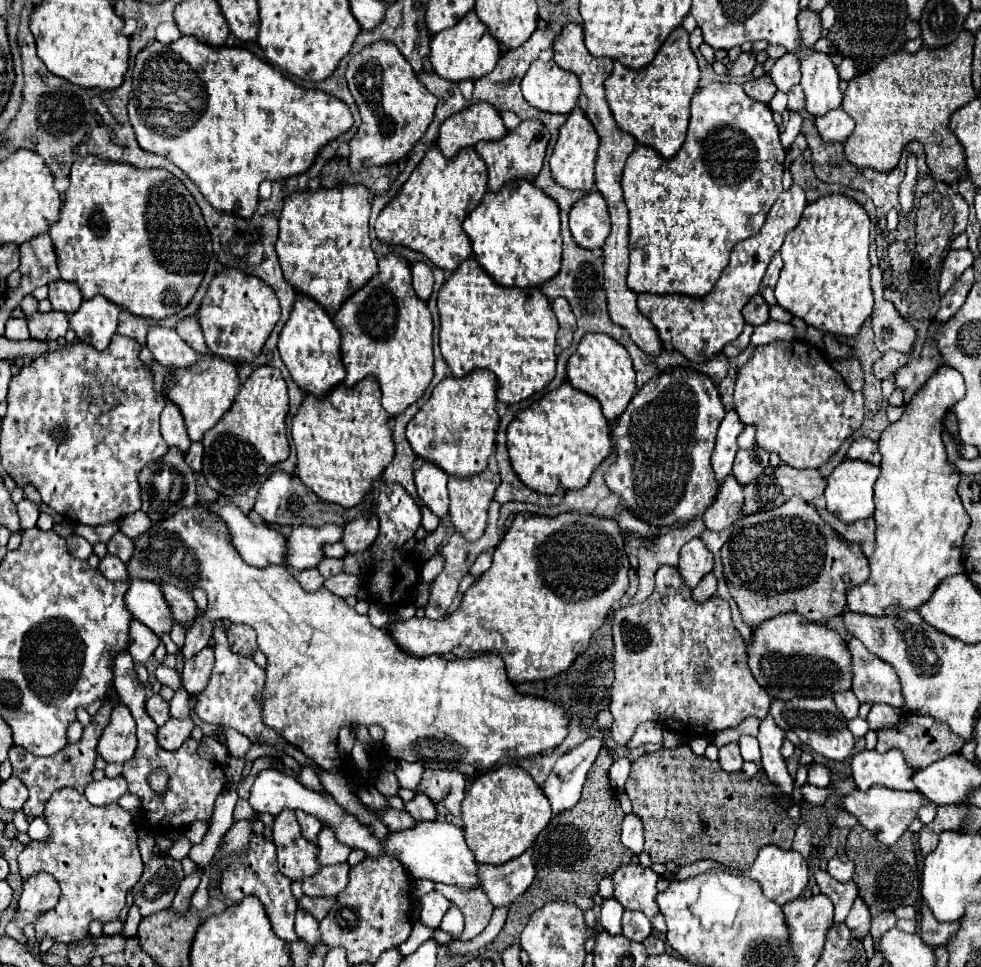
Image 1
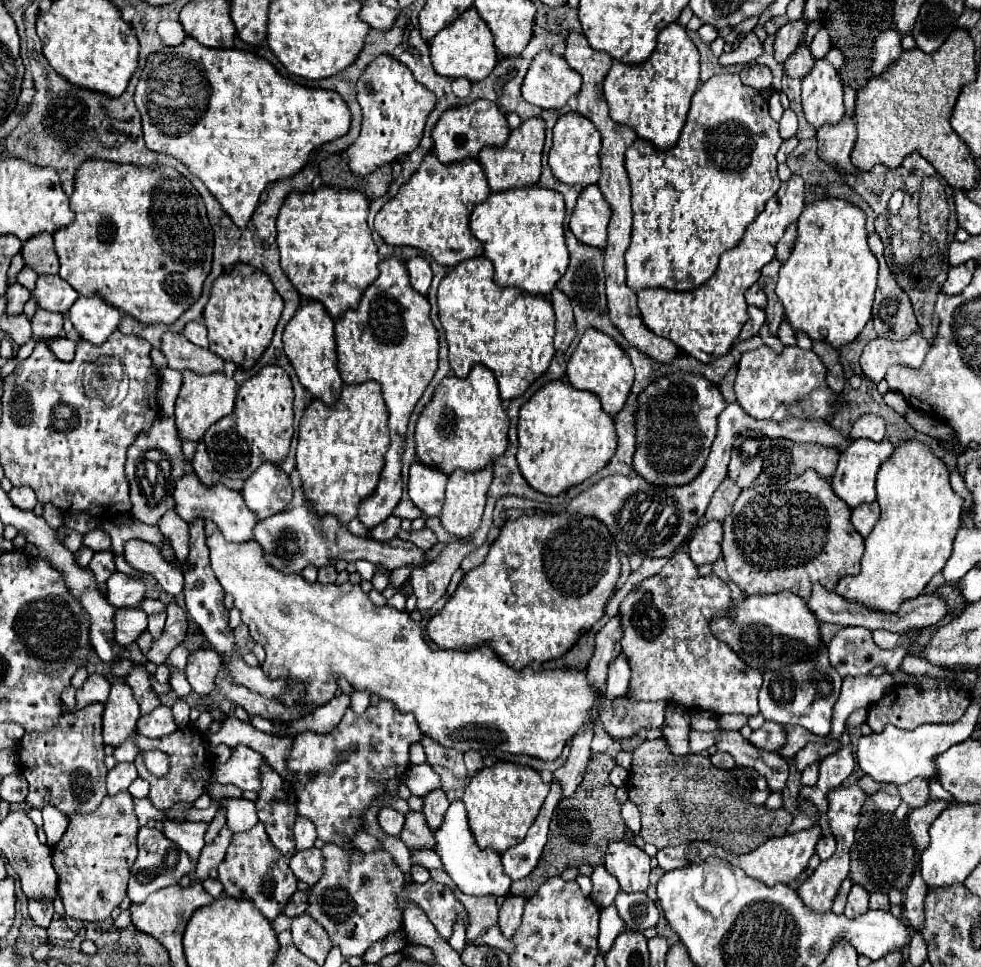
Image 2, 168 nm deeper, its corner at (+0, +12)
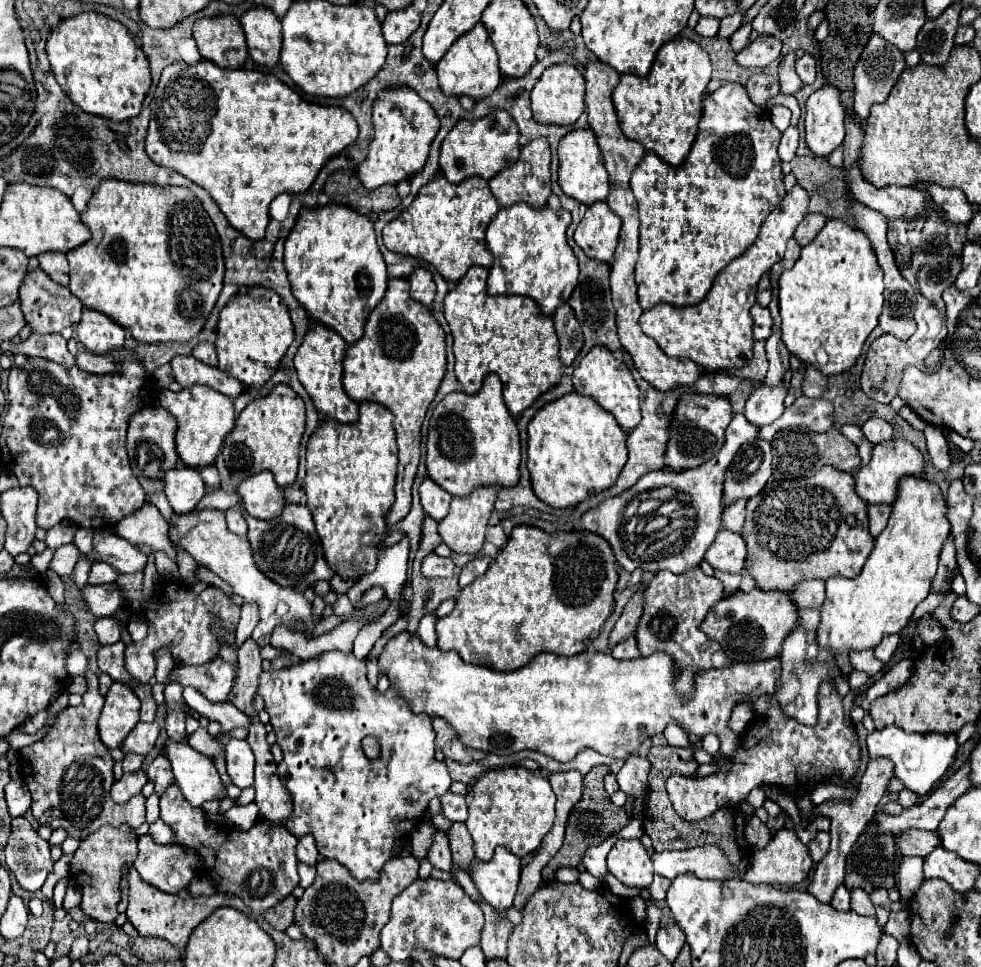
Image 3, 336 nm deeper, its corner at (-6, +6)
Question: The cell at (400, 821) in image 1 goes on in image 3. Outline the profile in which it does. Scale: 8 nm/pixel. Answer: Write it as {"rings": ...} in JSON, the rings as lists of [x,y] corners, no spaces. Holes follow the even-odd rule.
{"rings":[[[435,832],[435,840],[433,840],[433,846],[429,848],[429,854],[427,854],[427,860],[443,870],[443,872],[451,872],[451,854],[449,854],[449,838],[443,834],[443,832]]]}

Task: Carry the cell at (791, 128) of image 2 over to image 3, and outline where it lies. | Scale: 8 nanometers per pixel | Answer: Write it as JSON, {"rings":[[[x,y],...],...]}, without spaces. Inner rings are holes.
{"rings":[[[789,126],[779,142],[779,156],[783,162],[789,162],[795,158],[795,150],[797,150],[797,142],[799,142],[799,132],[795,126]]]}

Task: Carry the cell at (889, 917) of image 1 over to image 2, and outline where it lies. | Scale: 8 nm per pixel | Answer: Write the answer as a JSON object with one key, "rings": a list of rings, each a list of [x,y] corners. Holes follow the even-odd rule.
{"rings":[[[875,892],[875,894],[871,894],[871,898],[869,898],[869,908],[871,908],[871,910],[889,910],[889,908],[891,908],[891,902],[889,902],[887,894]]]}

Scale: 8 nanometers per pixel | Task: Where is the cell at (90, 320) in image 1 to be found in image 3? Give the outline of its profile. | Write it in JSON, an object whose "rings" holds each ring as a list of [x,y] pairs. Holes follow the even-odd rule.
{"rings":[[[83,308],[83,318],[77,324],[77,336],[85,350],[93,354],[107,354],[121,348],[125,342],[125,330],[121,326],[111,318],[105,318],[105,314],[89,308]]]}

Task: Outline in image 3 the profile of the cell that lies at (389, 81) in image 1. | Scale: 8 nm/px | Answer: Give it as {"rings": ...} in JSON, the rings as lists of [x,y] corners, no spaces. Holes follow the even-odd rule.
{"rings":[[[387,88],[379,94],[373,106],[375,138],[369,146],[367,158],[359,166],[359,180],[367,190],[383,184],[397,184],[421,172],[427,162],[431,142],[439,132],[439,118],[433,108],[409,88]]]}

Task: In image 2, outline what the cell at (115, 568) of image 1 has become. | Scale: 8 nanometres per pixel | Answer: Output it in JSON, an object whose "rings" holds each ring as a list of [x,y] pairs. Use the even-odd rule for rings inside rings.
{"rings":[[[103,550],[103,552],[95,552],[93,560],[89,562],[89,568],[95,574],[95,580],[107,580],[117,568],[115,568],[115,554],[111,550]]]}

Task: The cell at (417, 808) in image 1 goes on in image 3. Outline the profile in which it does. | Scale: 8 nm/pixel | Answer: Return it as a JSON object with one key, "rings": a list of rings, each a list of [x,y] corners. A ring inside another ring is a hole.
{"rings":[[[453,822],[453,828],[449,832],[449,842],[453,852],[453,866],[469,872],[471,862],[475,860],[475,850],[473,850],[471,834],[463,822]]]}

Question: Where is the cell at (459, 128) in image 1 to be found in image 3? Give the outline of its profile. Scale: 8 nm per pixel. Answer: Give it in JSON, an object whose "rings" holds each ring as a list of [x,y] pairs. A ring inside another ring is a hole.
{"rings":[[[495,110],[485,118],[479,118],[475,122],[461,120],[457,126],[447,134],[441,146],[441,172],[443,176],[457,184],[471,176],[481,176],[485,180],[491,180],[495,174],[517,162],[519,158],[519,130],[513,122],[511,114],[507,110]]]}

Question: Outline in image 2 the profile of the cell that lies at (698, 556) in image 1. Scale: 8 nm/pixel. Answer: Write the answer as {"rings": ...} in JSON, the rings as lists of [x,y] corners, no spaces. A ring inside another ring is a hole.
{"rings":[[[711,520],[699,524],[687,544],[689,556],[697,566],[703,564],[713,564],[721,556],[721,540],[723,540],[723,528],[721,522]]]}

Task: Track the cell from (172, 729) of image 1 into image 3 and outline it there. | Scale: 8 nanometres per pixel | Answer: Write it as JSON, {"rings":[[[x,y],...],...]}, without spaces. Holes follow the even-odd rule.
{"rings":[[[139,722],[139,724],[129,732],[129,736],[123,740],[121,750],[123,750],[125,754],[133,752],[133,754],[145,756],[145,754],[153,748],[157,736],[159,736],[159,726],[157,726],[155,722],[151,722],[151,724]]]}

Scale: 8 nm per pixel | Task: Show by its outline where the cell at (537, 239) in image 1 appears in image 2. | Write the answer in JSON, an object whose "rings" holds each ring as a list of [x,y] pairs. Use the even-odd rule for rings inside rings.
{"rings":[[[537,184],[527,188],[511,188],[507,192],[491,192],[483,204],[475,206],[469,222],[471,232],[481,240],[485,256],[495,266],[495,278],[493,278],[495,284],[515,286],[531,294],[547,296],[569,266],[569,252],[563,240],[563,218],[565,218],[563,196],[559,196],[559,192],[551,188],[541,188]]]}

